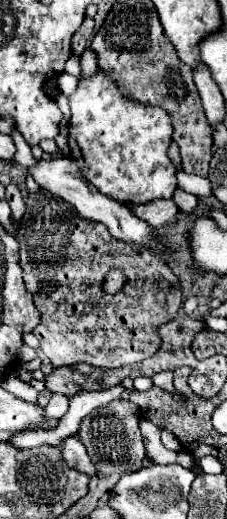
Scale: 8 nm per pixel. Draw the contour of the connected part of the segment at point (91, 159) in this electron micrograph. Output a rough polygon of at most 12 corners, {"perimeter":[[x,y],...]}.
{"perimeter":[[103,68],[69,96],[69,146],[105,196],[171,198],[171,120]]}

